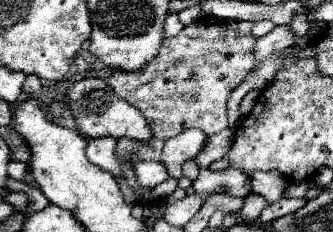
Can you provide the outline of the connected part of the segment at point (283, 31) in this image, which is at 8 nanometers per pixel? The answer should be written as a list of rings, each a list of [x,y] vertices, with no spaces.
[[[277,25],[271,33],[263,35],[257,43],[255,43],[255,51],[257,51],[257,63],[265,61],[271,53],[275,51],[283,51],[287,47],[293,47],[295,41],[299,37],[293,33],[293,29],[289,25]]]

